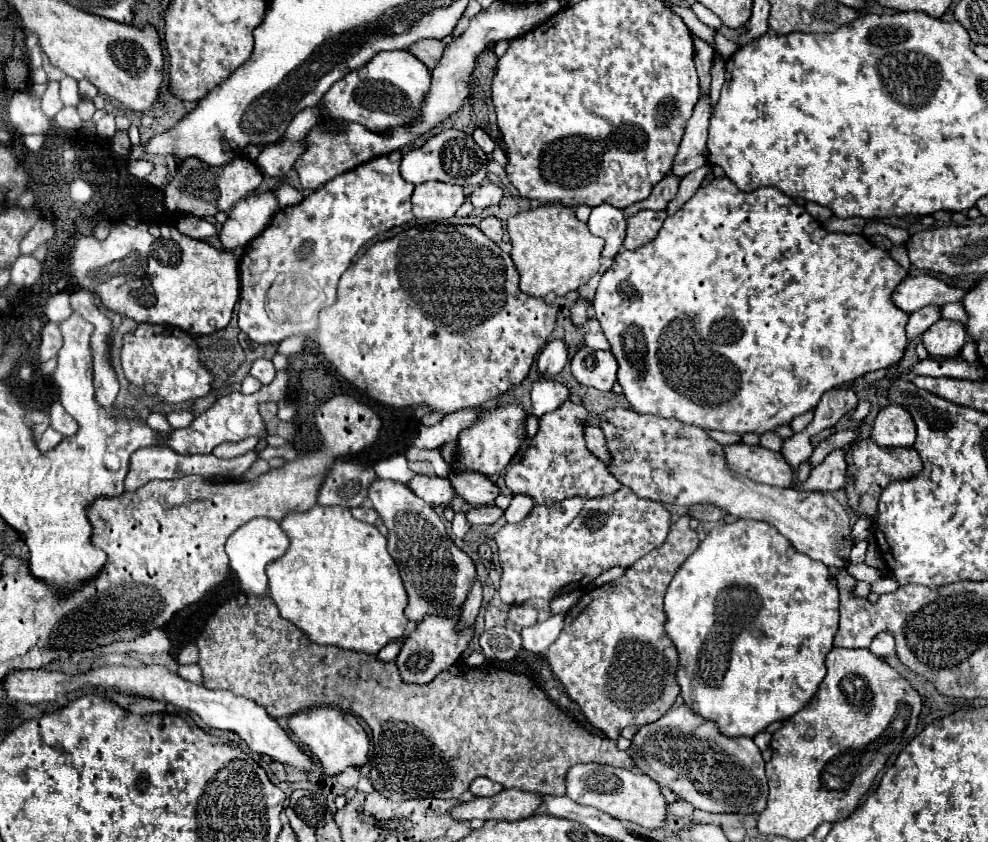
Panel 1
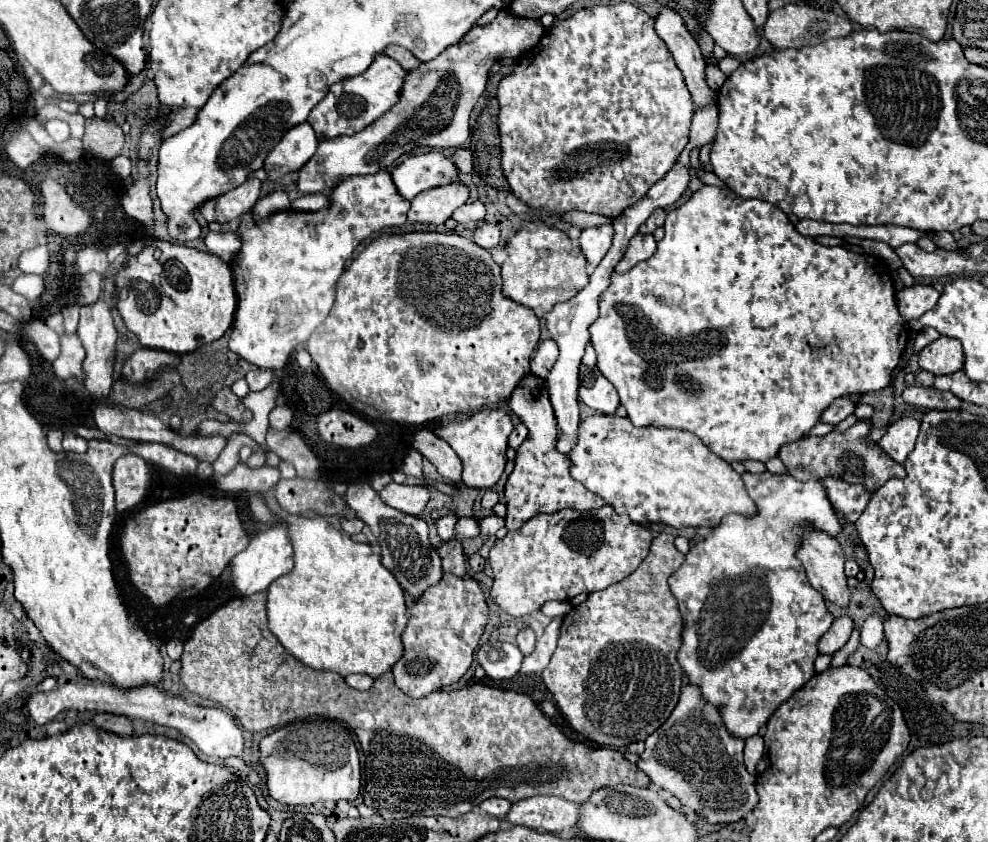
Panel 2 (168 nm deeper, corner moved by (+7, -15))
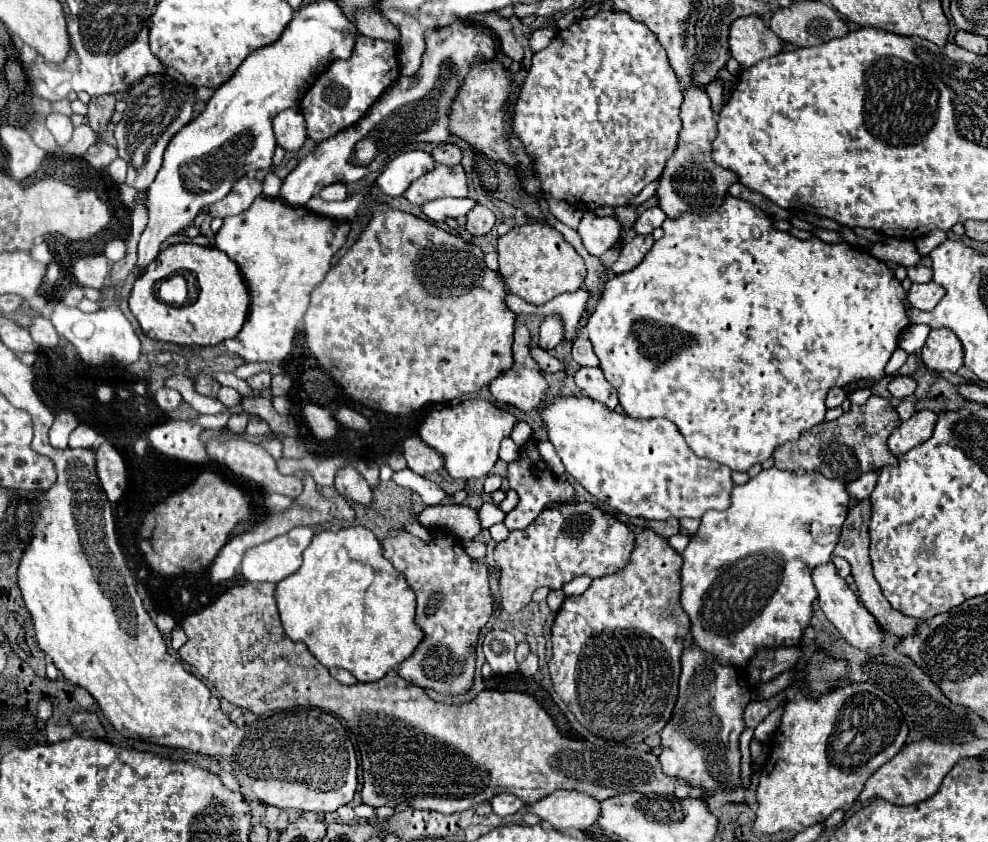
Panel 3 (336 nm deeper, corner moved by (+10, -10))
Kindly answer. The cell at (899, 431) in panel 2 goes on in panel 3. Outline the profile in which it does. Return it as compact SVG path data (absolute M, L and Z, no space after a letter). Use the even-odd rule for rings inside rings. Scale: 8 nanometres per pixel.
M918 410L910 420L902 422L892 436L888 438L888 448L892 454L902 454L912 450L914 446L926 442L932 436L932 430L936 426L938 414L932 410Z

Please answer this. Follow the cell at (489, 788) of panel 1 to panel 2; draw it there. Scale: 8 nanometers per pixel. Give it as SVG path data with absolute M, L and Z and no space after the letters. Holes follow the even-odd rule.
M499 797L485 799L485 801L479 805L481 811L485 811L485 813L489 813L489 815L493 815L493 817L499 817L499 819L503 819L503 815L507 815L509 807L511 807L511 803L509 803L507 799L499 799Z

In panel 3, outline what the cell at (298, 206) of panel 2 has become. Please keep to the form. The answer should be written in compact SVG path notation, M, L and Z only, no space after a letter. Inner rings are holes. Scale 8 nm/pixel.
M332 184L332 186L326 186L324 190L320 190L318 196L324 200L338 200L340 202L340 200L346 200L350 196L350 192L348 192L346 184Z

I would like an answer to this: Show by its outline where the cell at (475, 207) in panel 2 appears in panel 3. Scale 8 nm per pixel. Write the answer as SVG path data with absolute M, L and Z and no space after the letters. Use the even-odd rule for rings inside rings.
M438 198L434 202L426 202L426 206L420 206L422 214L428 216L430 222L434 224L440 224L444 222L446 218L460 218L460 216L466 216L472 208L474 208L474 200L470 198Z

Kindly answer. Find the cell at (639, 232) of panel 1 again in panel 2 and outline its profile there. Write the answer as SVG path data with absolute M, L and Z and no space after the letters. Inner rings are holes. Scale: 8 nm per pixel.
M637 233L637 235L629 241L629 247L627 247L623 259L617 263L615 271L617 271L617 273L629 271L629 269L635 267L639 261L649 259L649 257L655 253L655 249L657 249L657 247L655 247L655 239L653 239L651 233L649 233L649 235Z

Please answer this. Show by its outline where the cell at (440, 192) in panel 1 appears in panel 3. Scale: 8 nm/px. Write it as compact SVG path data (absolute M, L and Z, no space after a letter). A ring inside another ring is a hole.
M436 164L434 170L416 178L404 196L412 204L420 206L424 202L444 198L444 196L466 198L466 194L468 194L468 184L466 184L464 168L460 164L458 166Z

